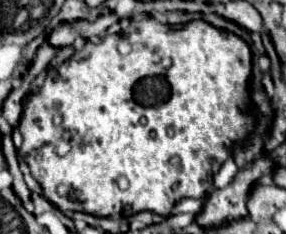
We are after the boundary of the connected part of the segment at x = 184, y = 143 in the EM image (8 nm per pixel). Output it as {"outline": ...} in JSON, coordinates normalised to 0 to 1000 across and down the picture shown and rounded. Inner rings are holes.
{"outline":[[[507,73],[500,107],[486,107],[472,132],[458,132],[451,150],[381,150],[360,184],[332,192],[318,175],[304,175],[290,192],[283,218],[262,218],[262,235],[227,261],[206,295],[192,295],[192,329],[185,312],[157,329],[150,372],[136,397],[115,397],[87,423],[87,474],[66,526],[66,560],[80,577],[80,620],[66,637],[66,671],[101,705],[108,748],[136,774],[136,791],[150,799],[150,833],[213,902],[283,902],[283,910],[318,910],[339,927],[388,927],[388,919],[423,919],[423,927],[458,927],[479,919],[493,902],[528,902],[542,919],[584,927],[598,919],[605,885],[647,850],[647,842],[675,842],[675,850],[710,850],[724,842],[724,825],[748,803],[745,748],[762,735],[762,722],[794,684],[804,662],[801,637],[822,628],[822,611],[850,611],[885,560],[892,560],[892,466],[885,466],[885,432],[871,415],[871,346],[885,321],[885,235],[871,192],[829,158],[822,141],[801,132],[773,132],[703,81],[668,90],[640,115],[598,115],[598,107],[563,107],[549,81],[535,73]],[[416,167],[444,167],[458,192],[451,226],[416,226],[409,184]],[[577,261],[598,261],[591,286],[577,286]],[[213,500],[213,526],[199,526],[192,509]],[[206,560],[220,568],[248,568],[248,645],[227,671],[206,671],[185,645],[178,603],[192,603],[192,568]],[[206,791],[241,791],[248,825],[241,833],[206,833],[199,799]],[[276,808],[283,842],[262,850],[255,816]]]}

